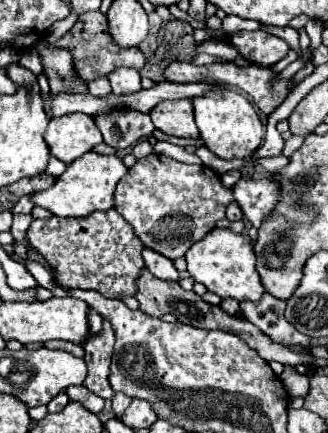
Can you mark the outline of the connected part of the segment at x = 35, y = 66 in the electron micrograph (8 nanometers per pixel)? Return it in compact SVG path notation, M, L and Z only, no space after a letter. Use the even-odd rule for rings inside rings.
M35 48L23 51L19 64L32 70L34 74L39 75L43 72L43 66Z

